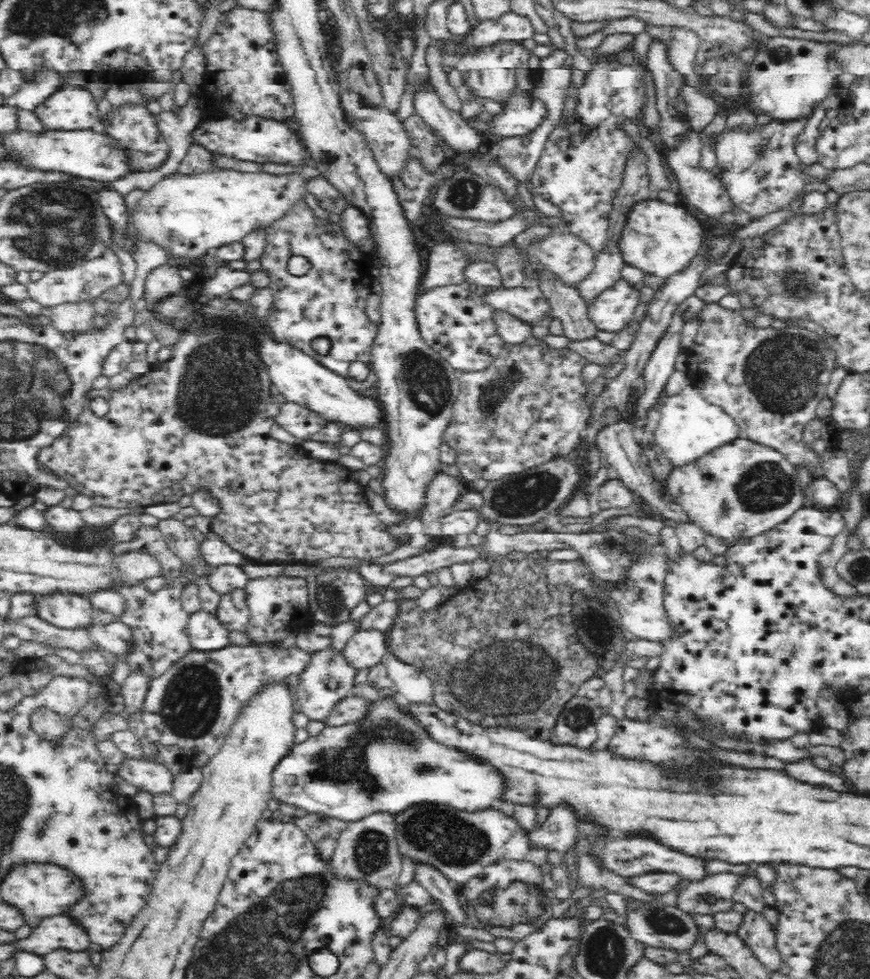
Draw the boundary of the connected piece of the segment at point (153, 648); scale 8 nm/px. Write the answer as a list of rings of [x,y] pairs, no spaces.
[[[141,524],[138,530],[133,532],[133,536],[134,538],[131,538],[128,542],[113,542],[114,551],[118,551],[119,554],[126,552],[126,550],[148,551],[149,554],[156,556],[164,567],[164,574],[161,575],[158,584],[138,582],[136,586],[118,586],[116,588],[125,602],[122,616],[118,617],[118,621],[121,621],[132,631],[131,647],[123,656],[123,661],[128,664],[131,673],[139,672],[151,679],[166,672],[170,666],[176,664],[192,650],[187,634],[189,615],[181,605],[183,586],[192,579],[179,578],[179,568],[183,563],[170,550],[163,533],[158,531],[157,528]]]

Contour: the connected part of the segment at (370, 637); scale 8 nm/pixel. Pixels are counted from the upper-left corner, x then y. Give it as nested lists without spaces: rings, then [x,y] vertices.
[[[376,630],[358,631],[341,650],[344,660],[357,671],[371,668],[381,662],[387,650],[386,633]]]

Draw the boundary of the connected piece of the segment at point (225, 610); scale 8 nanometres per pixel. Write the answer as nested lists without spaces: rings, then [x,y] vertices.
[[[238,588],[222,594],[218,608],[216,608],[216,615],[229,632],[246,631],[247,625],[252,619],[246,604],[244,589]]]

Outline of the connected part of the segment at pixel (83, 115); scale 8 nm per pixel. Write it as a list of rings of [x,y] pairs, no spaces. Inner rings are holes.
[[[61,88],[33,111],[47,130],[95,130],[100,124],[97,102],[87,88]]]

